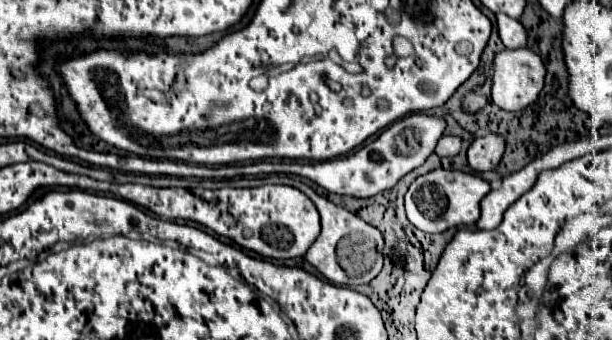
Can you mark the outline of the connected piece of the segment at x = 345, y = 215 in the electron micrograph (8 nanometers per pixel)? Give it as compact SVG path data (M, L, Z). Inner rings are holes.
M115 173L115 181L123 179L125 181L133 181L133 183L143 183L143 185L151 185L151 187L181 187L189 189L193 187L203 187L209 189L221 189L224 187L237 187L237 188L253 188L261 185L272 184L285 184L295 187L301 190L304 194L311 199L319 215L321 215L321 235L315 239L315 243L309 247L309 251L305 253L305 261L309 265L315 267L315 271L327 279L329 283L333 285L339 285L339 287L359 287L359 285L365 285L369 283L371 279L377 277L377 273L381 271L383 267L383 235L379 229L367 225L361 217L349 213L347 209L343 207L337 207L333 205L331 201L319 197L309 185L298 177L289 177L289 175L265 175L265 177L237 177L237 179L199 179L193 178L179 178L179 177L147 177L147 175L133 175L133 173L127 173L123 177L119 177L119 173Z

